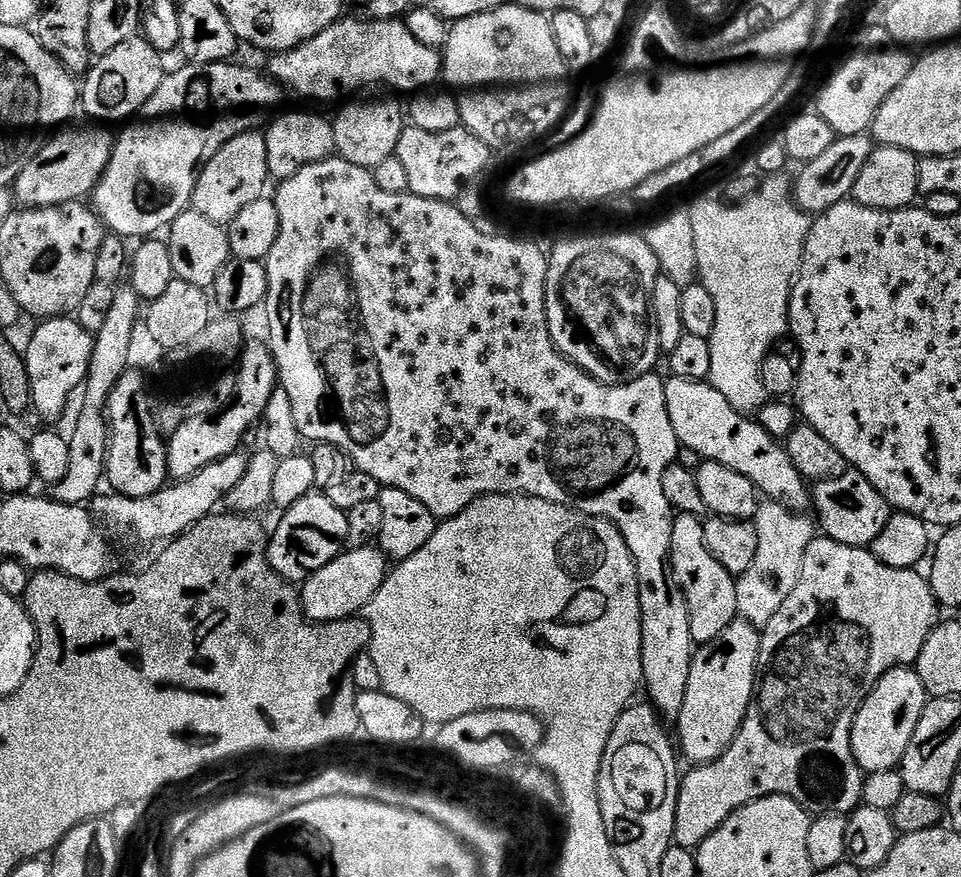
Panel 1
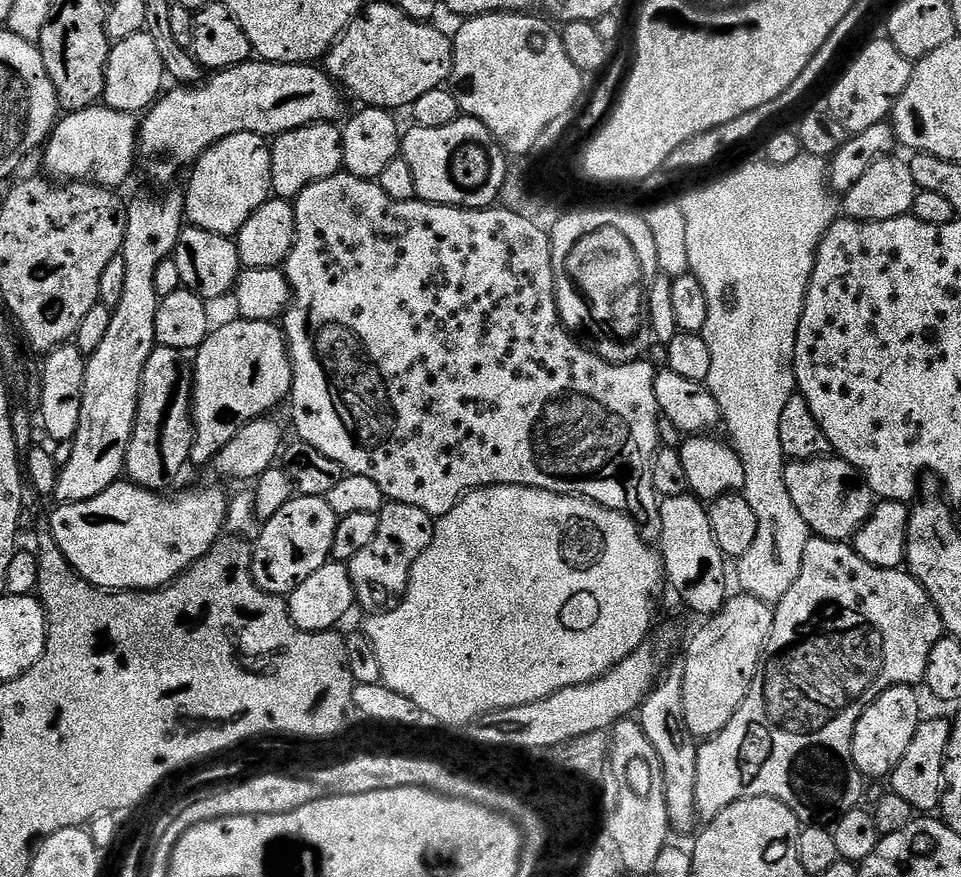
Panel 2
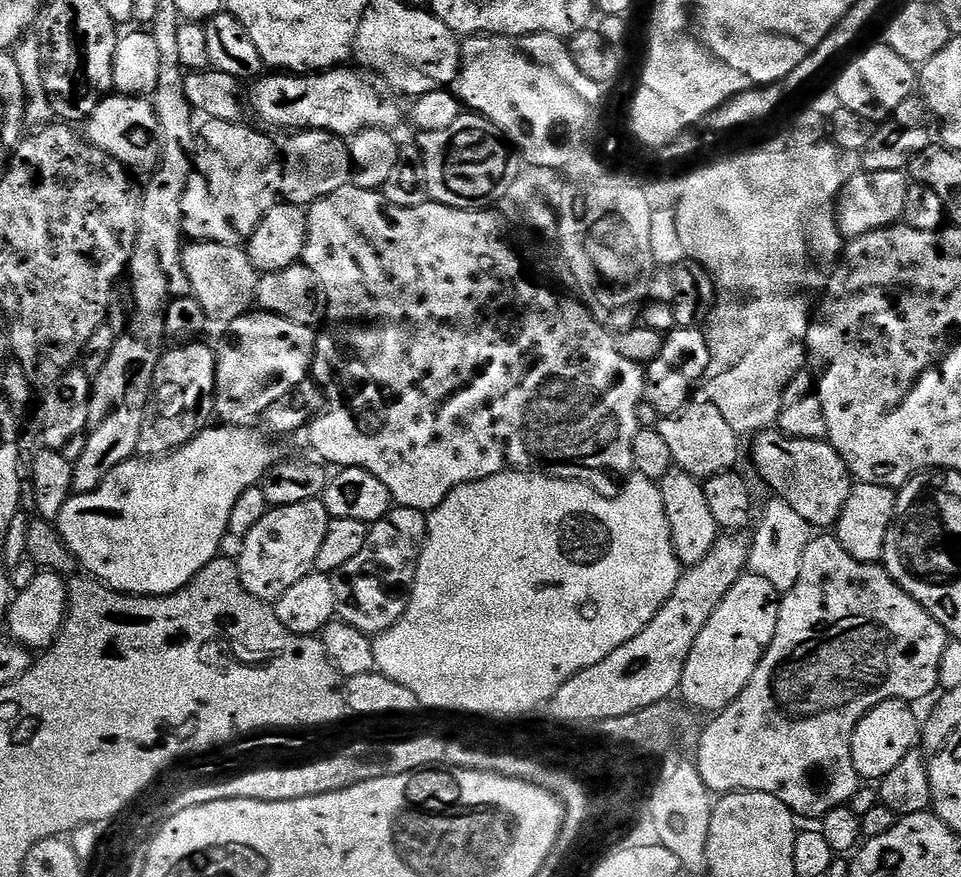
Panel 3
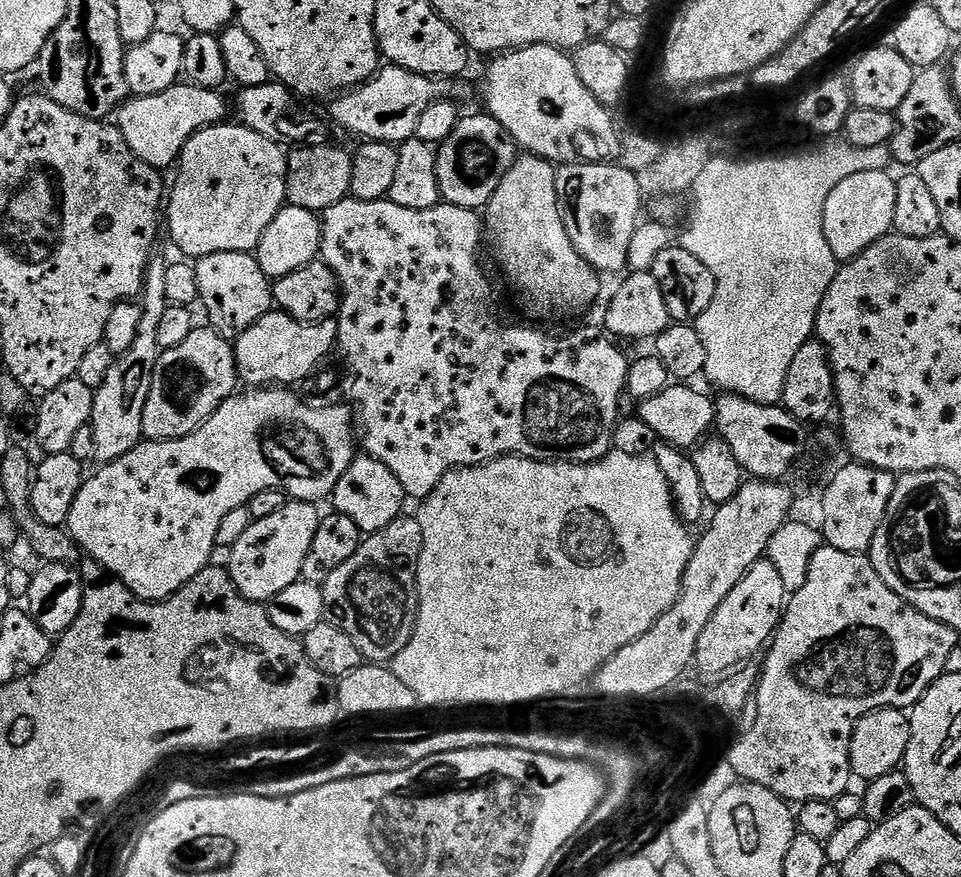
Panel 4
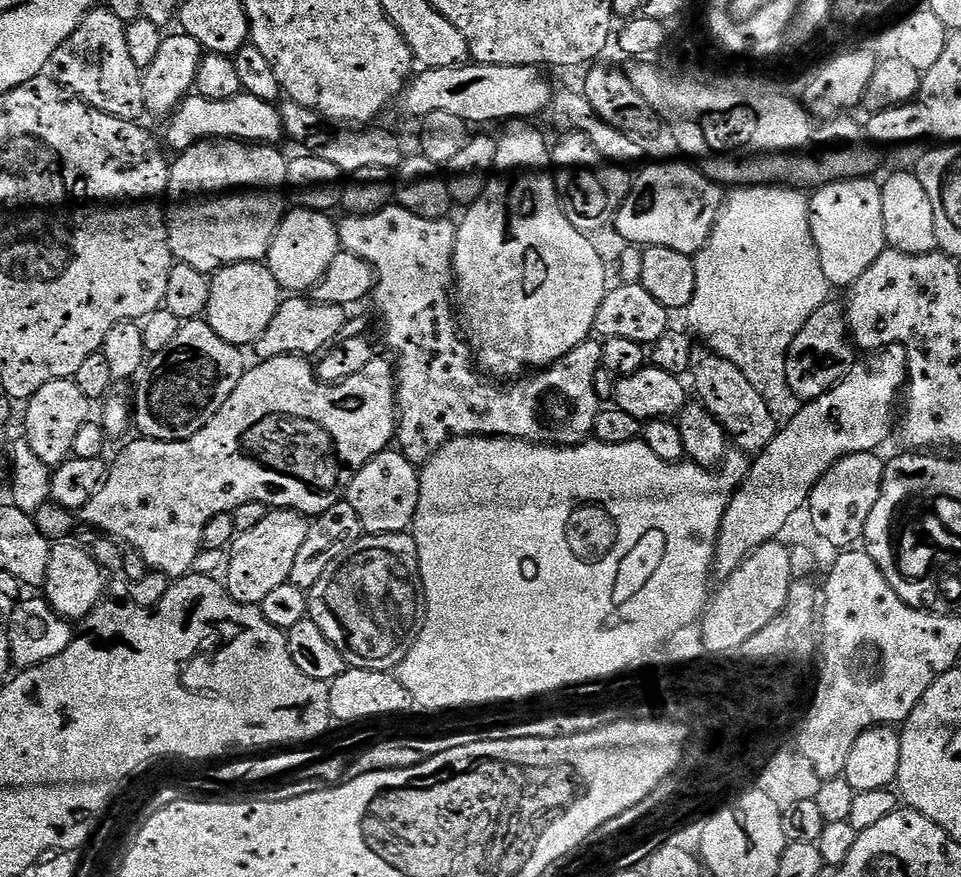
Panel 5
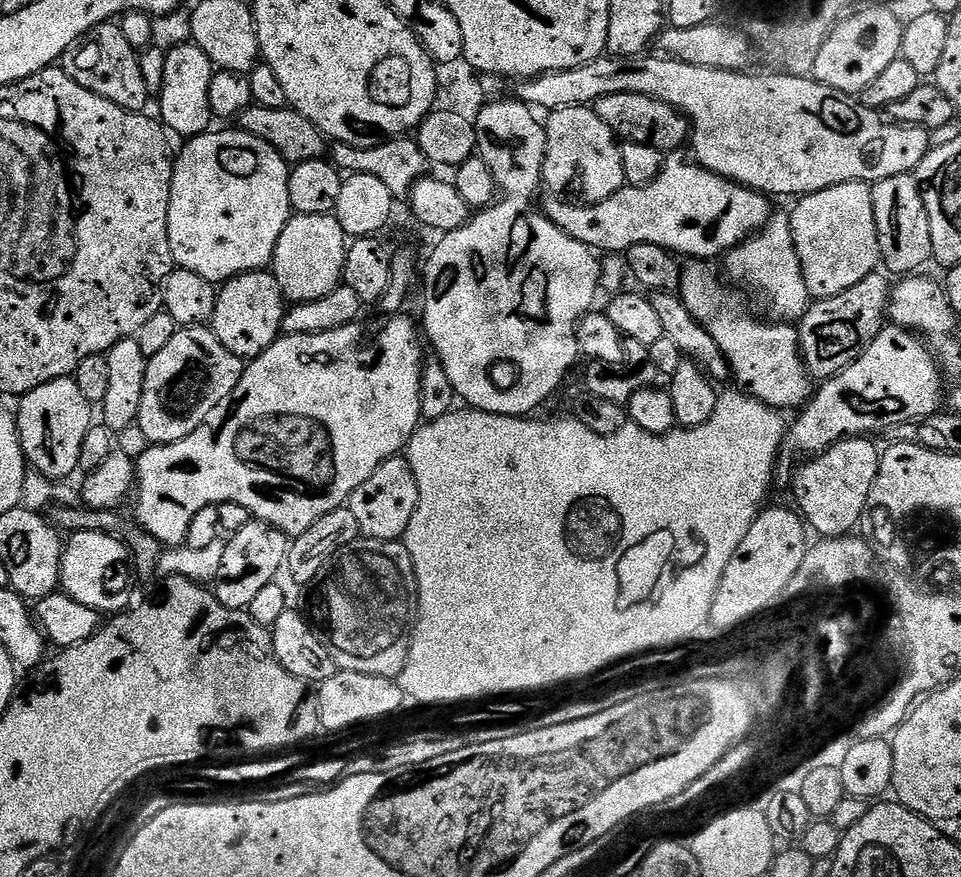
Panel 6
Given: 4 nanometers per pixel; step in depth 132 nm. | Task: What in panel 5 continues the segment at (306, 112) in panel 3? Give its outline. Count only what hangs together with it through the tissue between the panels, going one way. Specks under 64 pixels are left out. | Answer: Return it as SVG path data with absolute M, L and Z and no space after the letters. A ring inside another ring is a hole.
M469 62L458 68L430 68L413 75L402 93L402 105L415 118L423 118L443 110L454 114L470 126L492 124L495 120L520 122L539 112L547 113L554 99L554 87L543 76L539 67L498 66L497 64L477 64Z

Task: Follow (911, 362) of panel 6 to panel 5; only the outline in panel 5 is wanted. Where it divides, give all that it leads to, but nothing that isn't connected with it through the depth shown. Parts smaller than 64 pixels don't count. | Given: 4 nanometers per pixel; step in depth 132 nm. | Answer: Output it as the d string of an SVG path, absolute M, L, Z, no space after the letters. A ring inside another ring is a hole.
M895 344L889 348L884 349L883 352L878 352L867 357L868 360L865 362L857 363L856 367L853 368L852 373L848 375L845 380L838 386L831 389L817 400L809 401L803 405L804 408L788 425L781 427L777 431L775 439L772 440L770 446L768 446L764 451L755 457L756 460L750 467L747 469L748 477L743 481L739 481L738 487L735 492L731 493L730 499L728 501L728 508L724 511L724 521L720 524L720 536L716 539L716 562L714 565L715 571L717 573L721 572L721 577L727 578L731 576L734 570L738 570L744 564L744 557L748 556L756 548L762 547L764 544L775 541L778 530L781 529L782 524L786 521L786 518L789 518L790 514L794 513L794 510L799 510L803 508L804 505L807 505L810 494L814 490L817 482L840 460L846 458L847 456L853 456L859 452L876 452L880 450L880 447L888 440L888 435L893 435L894 432L894 421L898 416L898 408L896 408L892 403L899 401L901 399L902 393L905 391L907 382L908 382L908 351L904 349L900 344Z

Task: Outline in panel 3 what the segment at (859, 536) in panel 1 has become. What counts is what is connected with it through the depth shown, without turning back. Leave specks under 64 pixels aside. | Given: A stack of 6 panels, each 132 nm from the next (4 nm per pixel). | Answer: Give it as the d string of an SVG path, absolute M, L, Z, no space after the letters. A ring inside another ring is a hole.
M779 430L757 432L753 440L756 440L752 444L756 472L776 491L775 495L799 517L806 518L813 529L831 529L854 487L852 473L831 444L827 440L795 440Z

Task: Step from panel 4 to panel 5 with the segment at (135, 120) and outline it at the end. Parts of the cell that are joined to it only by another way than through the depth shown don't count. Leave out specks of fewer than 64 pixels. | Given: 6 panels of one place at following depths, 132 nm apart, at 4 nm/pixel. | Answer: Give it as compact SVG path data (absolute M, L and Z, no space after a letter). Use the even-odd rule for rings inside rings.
M242 91L234 98L226 98L226 102L210 102L201 96L189 94L176 107L175 112L167 117L166 124L168 129L165 130L164 136L162 132L162 140L171 151L173 148L173 153L176 154L206 140L243 140L246 144L269 146L283 145L286 140L279 107L262 102L262 98L254 98Z

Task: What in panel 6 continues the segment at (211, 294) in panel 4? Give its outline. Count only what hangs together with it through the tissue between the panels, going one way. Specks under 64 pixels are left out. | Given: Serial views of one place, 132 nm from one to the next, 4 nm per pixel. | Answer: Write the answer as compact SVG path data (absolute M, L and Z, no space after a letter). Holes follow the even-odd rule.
M271 271L246 272L227 281L216 293L216 305L210 321L218 342L241 358L255 358L265 352L281 335L286 301Z

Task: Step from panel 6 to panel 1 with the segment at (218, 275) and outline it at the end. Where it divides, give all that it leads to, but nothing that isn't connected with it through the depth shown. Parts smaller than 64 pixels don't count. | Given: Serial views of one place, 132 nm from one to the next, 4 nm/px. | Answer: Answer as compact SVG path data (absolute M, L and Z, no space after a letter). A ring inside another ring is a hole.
M259 131L244 132L238 138L226 142L214 158L200 172L198 186L194 186L191 207L198 213L210 218L210 222L232 224L250 202L265 195L264 187L270 184L266 166L266 142Z

